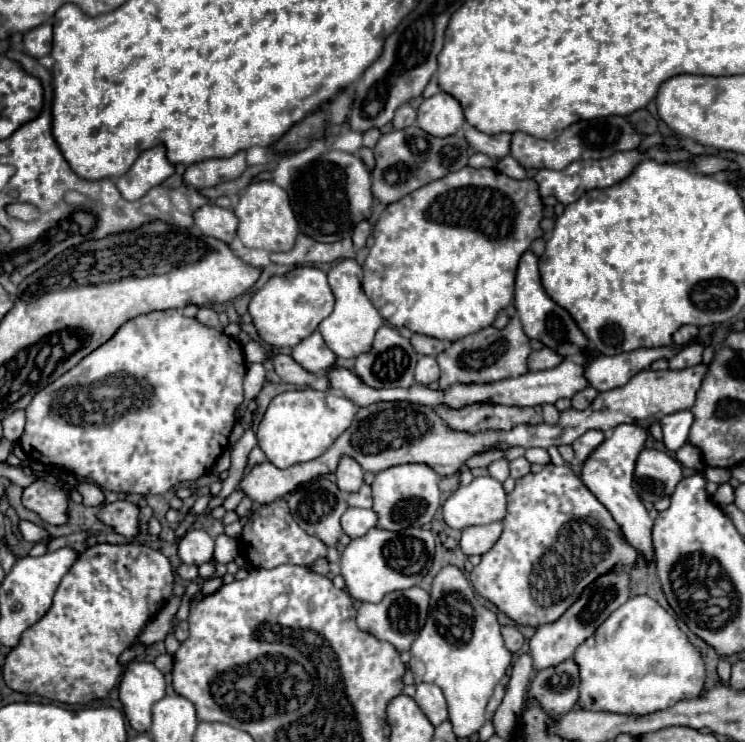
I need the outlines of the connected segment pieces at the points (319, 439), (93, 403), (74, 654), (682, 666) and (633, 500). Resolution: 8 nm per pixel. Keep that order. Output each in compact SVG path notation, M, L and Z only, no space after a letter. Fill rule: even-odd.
M311 388L283 392L271 400L263 420L259 422L259 448L277 468L289 468L299 462L315 460L331 448L345 428L349 428L355 412L357 406L339 392L319 392Z
M165 310L165 312L149 312L145 316L137 316L129 322L125 322L111 340L107 340L103 346L99 346L97 350L93 350L91 354L87 354L75 368L71 368L69 372L65 372L61 378L57 378L53 384L49 384L47 388L43 388L41 392L37 392L31 400L31 404L25 408L27 412L27 424L25 424L25 432L19 438L19 444L23 448L23 452L27 454L29 460L45 464L45 466L55 466L61 468L77 478L83 478L89 482L89 478L93 480L93 484L105 488L105 490L113 490L113 492L127 492L127 494L163 494L169 488L181 484L181 482L195 482L199 478L203 478L205 474L211 472L211 468L215 466L217 458L221 456L221 452L225 450L225 446L229 446L229 434L233 430L233 426L239 422L235 418L235 412L239 408L239 404L243 404L243 378L245 378L245 356L243 356L243 348L227 336L223 334L223 330L215 330L209 328L205 324L201 324L197 318L187 318L183 316L179 310ZM117 374L117 396L115 396L115 404L113 404L113 396L107 394L107 390L103 390L103 378Z
M103 542L87 548L63 576L47 614L37 624L27 628L21 634L19 644L5 656L5 684L15 692L43 696L55 704L85 706L93 700L107 698L123 674L123 666L119 664L121 652L139 642L145 624L151 622L157 616L159 606L171 598L173 578L169 560L159 550L149 546Z
M649 596L629 598L621 608L617 608L597 630L589 636L573 656L579 666L579 700L577 704L583 710L591 712L611 712L611 714L629 714L645 716L659 710L667 710L681 700L697 698L705 682L705 664L695 646L689 644L687 636L677 626L675 618L661 608Z
M639 424L615 426L611 436L599 448L595 448L595 452L583 464L581 478L585 480L585 486L597 496L597 500L601 500L601 504L605 504L605 508L611 512L611 516L619 524L627 544L631 548L635 548L645 558L645 562L653 562L655 560L653 538L651 538L653 518L649 516L641 498L633 492L633 486L631 486L635 462L637 462L637 456L641 454L641 450L645 448L645 442L647 442L647 430L643 426L639 426Z

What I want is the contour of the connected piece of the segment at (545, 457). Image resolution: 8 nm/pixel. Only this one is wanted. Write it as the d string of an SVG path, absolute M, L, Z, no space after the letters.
M529 448L529 450L525 452L525 458L527 458L531 464L549 464L549 462L551 462L547 450L543 450L543 448Z

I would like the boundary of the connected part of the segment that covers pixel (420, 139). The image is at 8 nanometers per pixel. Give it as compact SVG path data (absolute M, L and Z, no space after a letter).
M409 126L405 130L391 130L389 134L383 134L373 148L377 166L371 174L373 180L373 196L377 196L383 204L391 204L407 196L409 192L443 178L449 172L457 172L467 166L467 140L459 136L447 136L447 138L435 138L425 134L417 126Z

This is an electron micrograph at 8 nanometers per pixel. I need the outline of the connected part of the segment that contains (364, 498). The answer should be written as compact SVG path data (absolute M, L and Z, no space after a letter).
M363 484L361 492L357 492L357 496L349 496L349 504L351 506L359 506L359 508L371 508L373 506L371 488L367 484Z

